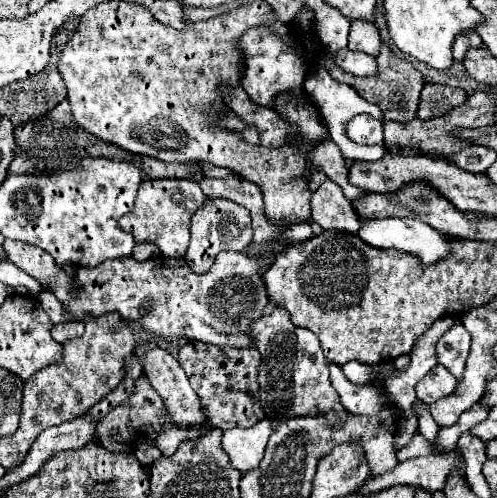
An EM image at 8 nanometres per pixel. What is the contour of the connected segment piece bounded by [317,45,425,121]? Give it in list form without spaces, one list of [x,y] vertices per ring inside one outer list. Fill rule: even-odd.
[[[383,45],[381,53],[377,55],[379,71],[373,77],[355,77],[351,73],[345,73],[343,69],[339,69],[339,66],[330,57],[321,57],[318,60],[317,65],[325,67],[335,81],[347,83],[351,87],[357,87],[357,93],[363,99],[367,99],[369,103],[379,105],[383,109],[383,113],[385,113],[385,119],[391,119],[391,121],[411,121],[411,119],[415,119],[417,103],[419,103],[419,93],[421,93],[421,87],[425,83],[423,75],[409,61],[395,57],[395,53],[391,53],[391,49],[387,45]]]

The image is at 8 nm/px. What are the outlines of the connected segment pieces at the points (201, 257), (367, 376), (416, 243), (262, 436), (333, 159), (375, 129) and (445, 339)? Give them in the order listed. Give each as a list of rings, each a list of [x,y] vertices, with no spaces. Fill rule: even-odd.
[[[207,197],[203,205],[191,217],[191,243],[184,256],[189,267],[197,274],[206,273],[215,257],[221,251],[245,251],[251,243],[251,217],[245,207],[235,205],[229,199],[211,199]]]
[[[349,361],[347,365],[343,365],[343,371],[345,371],[345,377],[355,383],[369,385],[377,379],[377,369],[373,369],[368,364],[357,363],[357,361]]]
[[[391,217],[391,219],[367,219],[363,221],[361,229],[357,231],[357,235],[367,243],[367,245],[373,245],[377,249],[399,249],[399,251],[405,251],[405,253],[415,253],[421,257],[423,265],[429,265],[429,263],[435,263],[443,257],[447,257],[449,253],[449,239],[439,233],[437,229],[431,229],[429,225],[425,225],[423,221],[415,219],[415,217],[405,217],[405,219],[397,219],[397,217]]]
[[[261,419],[253,427],[235,427],[223,433],[223,449],[227,451],[231,465],[241,473],[255,469],[263,459],[263,449],[271,435],[271,421]]]
[[[323,141],[319,143],[313,151],[311,151],[311,157],[309,161],[317,167],[317,169],[323,169],[325,175],[335,181],[337,185],[341,185],[345,197],[353,203],[357,199],[361,199],[365,193],[357,187],[353,187],[349,183],[349,167],[347,167],[347,161],[343,159],[343,155],[339,153],[339,149],[335,147],[333,141]]]
[[[355,115],[347,125],[347,135],[359,145],[383,145],[383,123],[371,115]]]
[[[463,325],[451,327],[437,343],[439,363],[445,365],[453,373],[457,383],[463,381],[465,359],[469,355],[469,347],[471,347],[471,335],[467,333]]]

